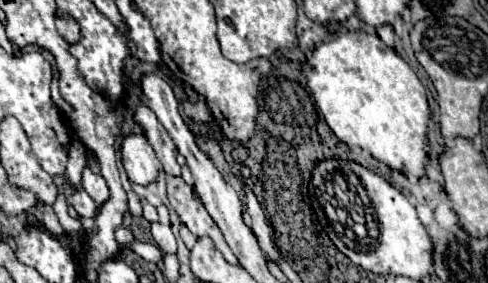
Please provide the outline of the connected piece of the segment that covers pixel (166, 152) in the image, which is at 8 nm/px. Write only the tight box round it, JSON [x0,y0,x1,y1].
[134,102,180,176]

